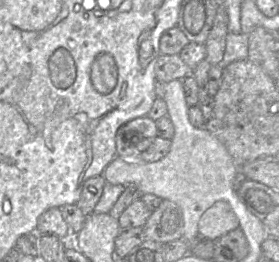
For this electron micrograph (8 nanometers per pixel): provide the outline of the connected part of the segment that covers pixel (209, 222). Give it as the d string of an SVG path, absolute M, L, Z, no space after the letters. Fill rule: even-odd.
M218 200L200 217L198 232L215 240L239 227L239 221L227 201Z

